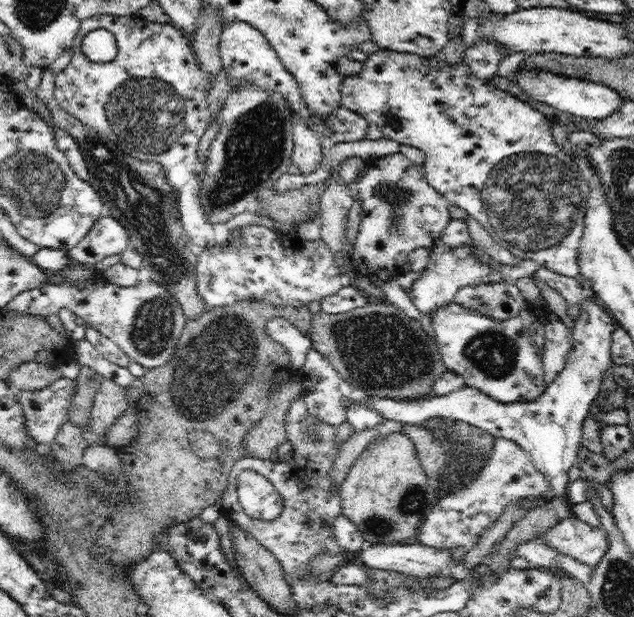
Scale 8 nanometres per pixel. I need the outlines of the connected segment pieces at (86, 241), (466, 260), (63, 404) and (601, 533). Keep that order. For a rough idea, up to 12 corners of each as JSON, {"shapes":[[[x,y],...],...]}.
{"shapes":[[[100,215],[67,253],[93,268],[129,245],[126,227]],[[434,245],[407,292],[422,315],[462,286],[504,281],[476,249]],[[75,380],[17,391],[26,436],[48,446],[69,421]],[[572,515],[536,536],[560,555],[592,567],[607,532]]]}

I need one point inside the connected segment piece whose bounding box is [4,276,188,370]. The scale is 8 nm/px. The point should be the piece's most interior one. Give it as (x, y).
(146, 321)

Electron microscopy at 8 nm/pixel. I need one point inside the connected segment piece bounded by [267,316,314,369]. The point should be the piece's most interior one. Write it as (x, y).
(282, 331)

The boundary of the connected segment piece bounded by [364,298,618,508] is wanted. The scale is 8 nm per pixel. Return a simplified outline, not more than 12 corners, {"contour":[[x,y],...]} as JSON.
{"contour":[[595,298],[563,369],[530,403],[464,385],[364,398],[404,424],[464,421],[515,442],[567,498],[582,424],[613,365],[615,318]]}

